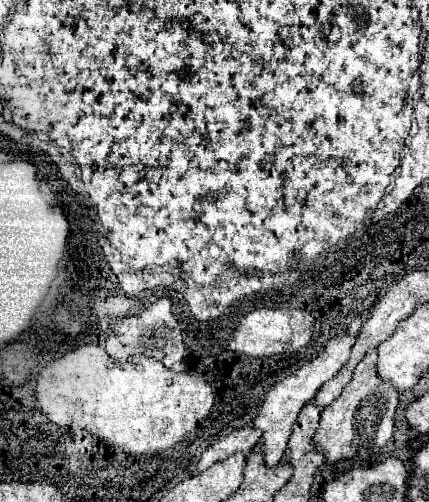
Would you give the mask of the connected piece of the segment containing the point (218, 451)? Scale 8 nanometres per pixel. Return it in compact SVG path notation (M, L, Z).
M248 423L246 427L240 427L236 431L232 431L228 437L224 437L218 443L210 445L202 453L200 463L198 463L198 471L206 471L208 467L212 467L212 463L222 461L222 459L230 457L236 451L250 453L250 449L258 443L258 437L260 437L260 429L256 429L252 423Z

